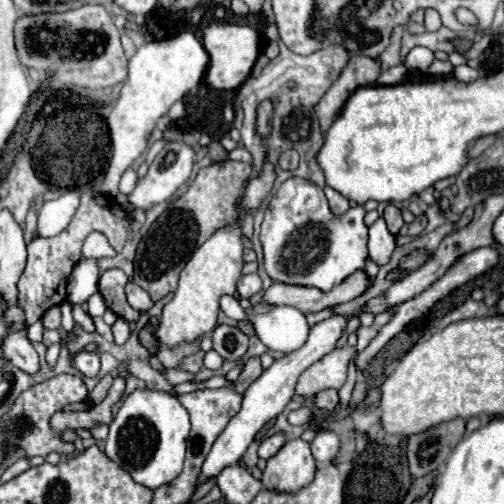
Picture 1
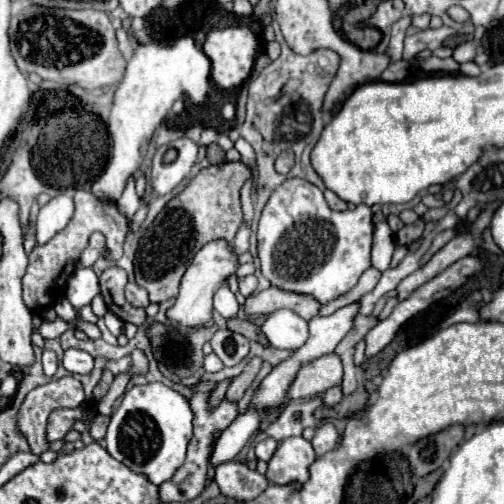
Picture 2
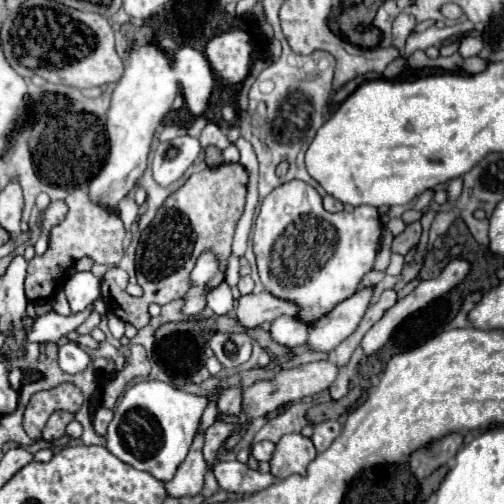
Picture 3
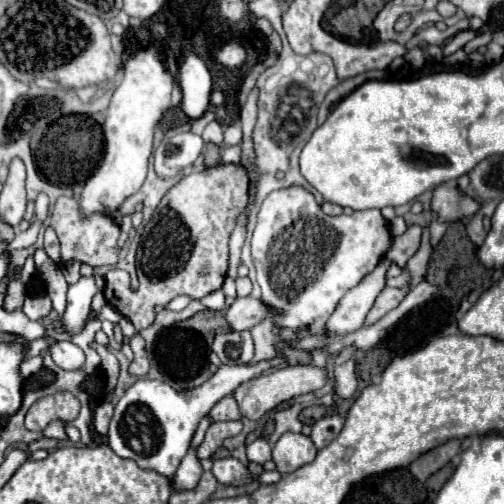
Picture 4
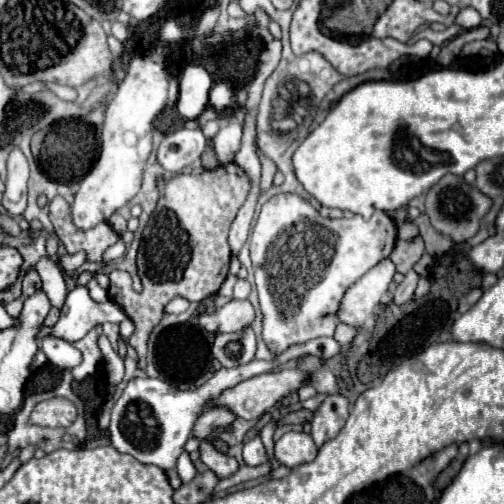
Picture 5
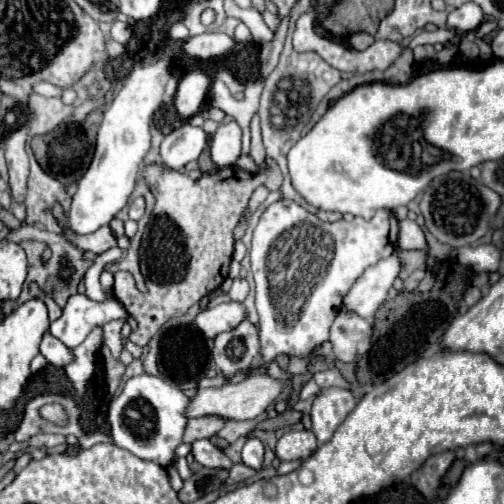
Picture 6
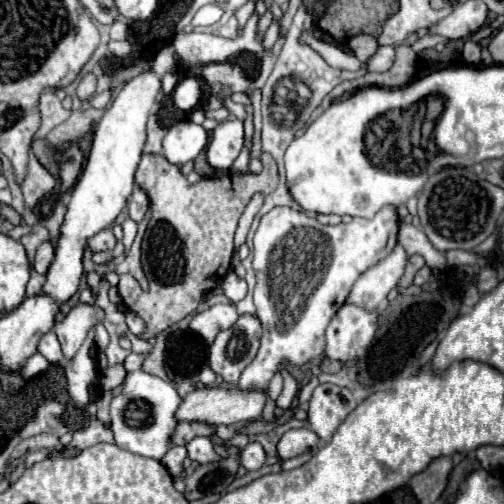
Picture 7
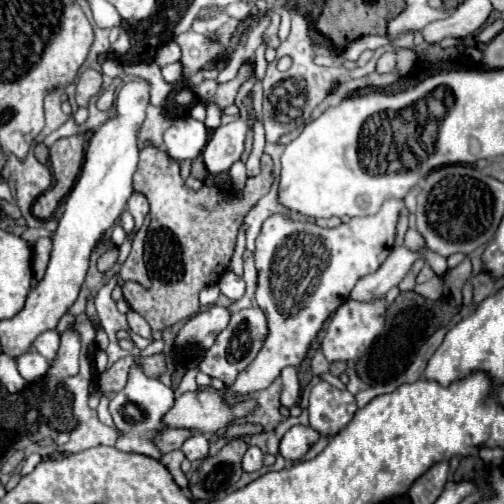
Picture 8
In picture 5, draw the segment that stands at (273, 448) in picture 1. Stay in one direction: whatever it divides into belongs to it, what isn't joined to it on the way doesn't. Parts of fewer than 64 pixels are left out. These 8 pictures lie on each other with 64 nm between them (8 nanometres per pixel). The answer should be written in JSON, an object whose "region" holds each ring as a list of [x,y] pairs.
{"region":[[[256,436],[244,444],[244,462],[248,466],[258,466],[258,464],[264,464],[266,460],[268,460],[268,456],[266,456],[266,448],[264,448],[260,436]]]}

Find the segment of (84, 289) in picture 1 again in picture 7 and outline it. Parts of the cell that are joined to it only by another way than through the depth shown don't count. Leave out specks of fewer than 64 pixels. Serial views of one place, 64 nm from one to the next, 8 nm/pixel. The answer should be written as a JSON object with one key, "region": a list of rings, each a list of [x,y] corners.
{"region":[[[78,302],[70,312],[64,316],[62,322],[54,324],[54,332],[62,344],[64,356],[70,360],[76,350],[82,346],[86,334],[90,328],[94,328],[98,322],[104,320],[104,310],[96,304]]]}

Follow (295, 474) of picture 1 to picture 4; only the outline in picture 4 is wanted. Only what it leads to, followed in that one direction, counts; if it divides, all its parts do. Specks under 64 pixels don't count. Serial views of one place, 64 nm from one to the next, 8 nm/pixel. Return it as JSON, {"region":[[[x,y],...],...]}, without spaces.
{"region":[[[286,432],[276,442],[276,448],[272,448],[272,460],[280,474],[290,474],[310,464],[316,458],[316,452],[318,450],[308,436]]]}

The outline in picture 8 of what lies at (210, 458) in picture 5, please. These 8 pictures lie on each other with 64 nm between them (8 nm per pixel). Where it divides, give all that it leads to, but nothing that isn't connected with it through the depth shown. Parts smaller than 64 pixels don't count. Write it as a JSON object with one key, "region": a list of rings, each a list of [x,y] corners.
{"region":[[[196,432],[192,438],[188,438],[182,446],[182,452],[188,460],[204,460],[208,456],[208,438],[200,432]]]}

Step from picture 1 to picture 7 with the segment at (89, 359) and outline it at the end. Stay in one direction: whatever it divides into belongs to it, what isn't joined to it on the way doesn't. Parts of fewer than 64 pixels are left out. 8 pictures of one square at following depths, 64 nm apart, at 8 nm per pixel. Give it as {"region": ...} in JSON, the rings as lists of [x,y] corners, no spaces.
{"region":[[[46,332],[40,340],[40,346],[38,346],[38,352],[50,362],[50,364],[62,364],[64,362],[64,354],[62,354],[62,348],[60,348],[60,342],[56,340],[56,334],[54,332]]]}

